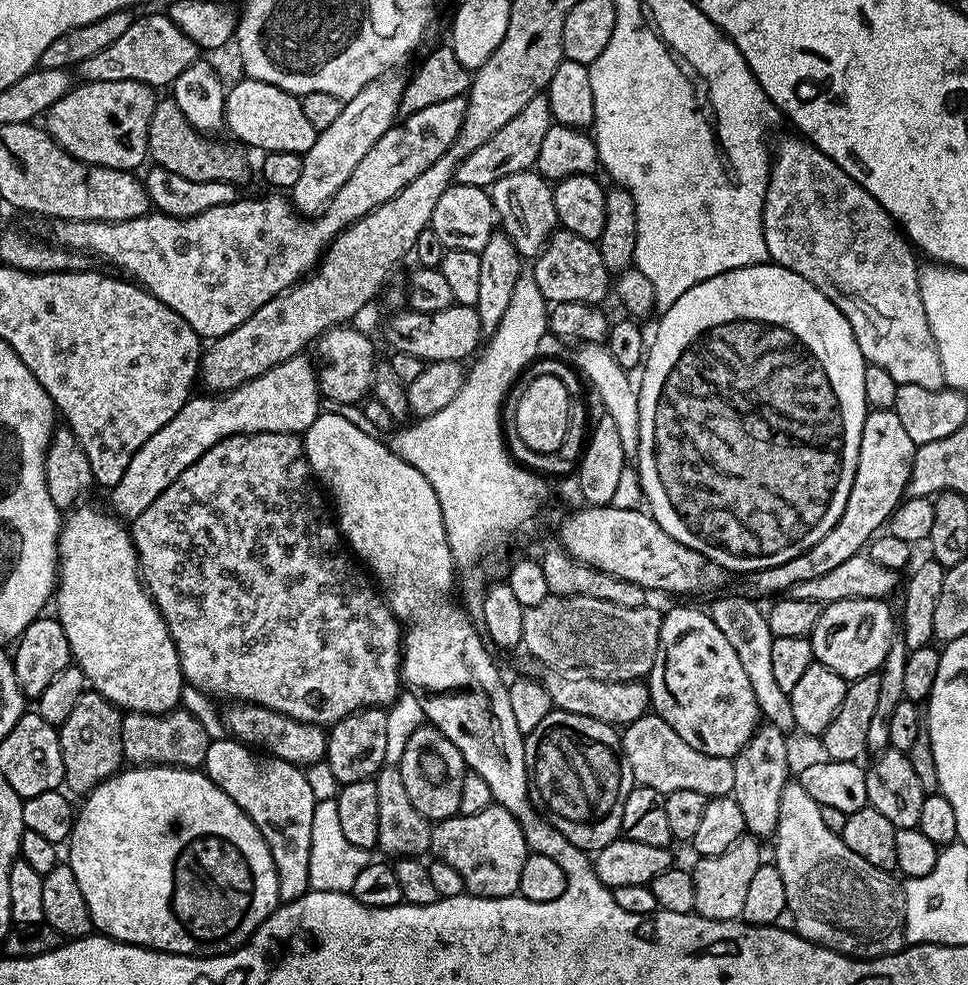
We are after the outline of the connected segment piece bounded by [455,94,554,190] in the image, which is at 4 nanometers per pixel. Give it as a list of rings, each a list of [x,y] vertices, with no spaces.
[[[547,95],[535,96],[518,110],[518,114],[514,114],[514,118],[510,118],[510,122],[506,122],[506,126],[502,126],[502,130],[498,130],[498,134],[494,134],[494,138],[490,138],[490,142],[478,146],[478,150],[456,168],[455,183],[488,190],[498,178],[506,178],[506,174],[529,171],[535,165],[542,141],[546,139],[546,130],[550,130],[553,122]]]

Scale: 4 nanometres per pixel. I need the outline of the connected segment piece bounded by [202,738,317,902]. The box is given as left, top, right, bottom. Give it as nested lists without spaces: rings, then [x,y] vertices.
[[[235,738],[209,740],[202,771],[248,815],[250,822],[254,822],[254,826],[268,843],[278,874],[278,894],[281,901],[297,900],[307,894],[310,890],[310,829],[314,823],[317,801],[314,790],[310,790],[307,775],[297,765],[253,750]]]

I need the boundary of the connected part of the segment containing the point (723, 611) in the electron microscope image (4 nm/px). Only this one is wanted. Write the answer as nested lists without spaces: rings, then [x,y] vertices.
[[[717,595],[713,599],[717,600],[712,605],[707,605],[706,611],[711,616],[714,626],[718,626],[722,634],[726,634],[726,642],[734,646],[734,654],[738,654],[738,662],[742,662],[746,678],[750,678],[750,687],[754,690],[754,698],[760,707],[761,717],[767,723],[778,726],[778,730],[782,730],[785,734],[791,733],[796,728],[796,723],[788,693],[779,688],[778,681],[774,678],[770,659],[770,646],[774,637],[768,625],[765,609],[763,607],[760,609],[755,599],[746,600],[742,596],[724,595]]]

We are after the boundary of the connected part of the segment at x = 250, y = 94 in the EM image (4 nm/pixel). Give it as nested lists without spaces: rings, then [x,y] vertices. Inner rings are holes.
[[[240,78],[233,88],[231,85],[227,89],[224,98],[224,122],[227,131],[232,131],[237,136],[233,137],[241,145],[249,149],[260,148],[261,153],[290,150],[303,154],[310,150],[310,146],[314,146],[317,136],[314,126],[310,126],[306,113],[302,111],[300,97],[261,80]]]

